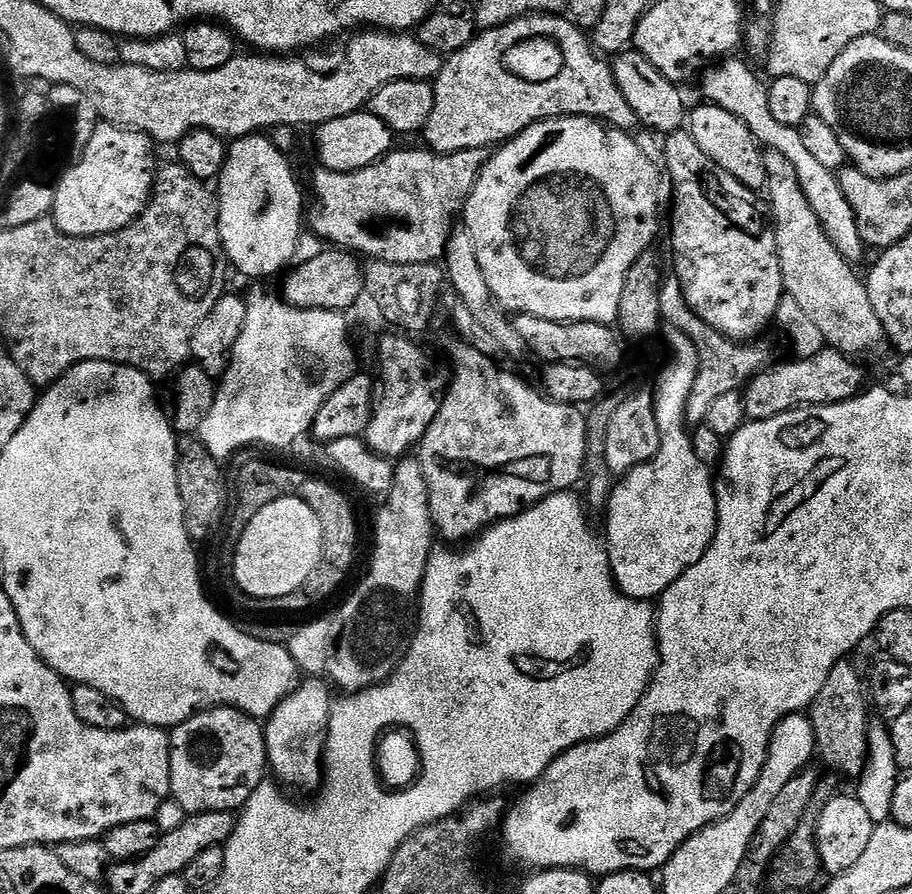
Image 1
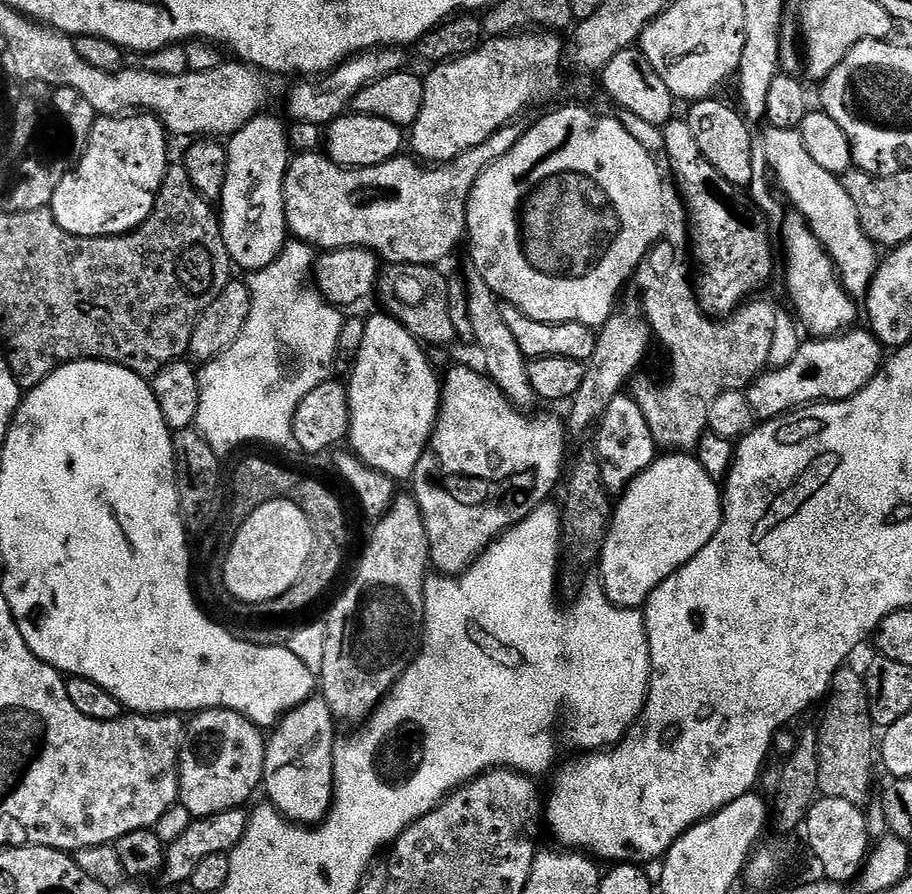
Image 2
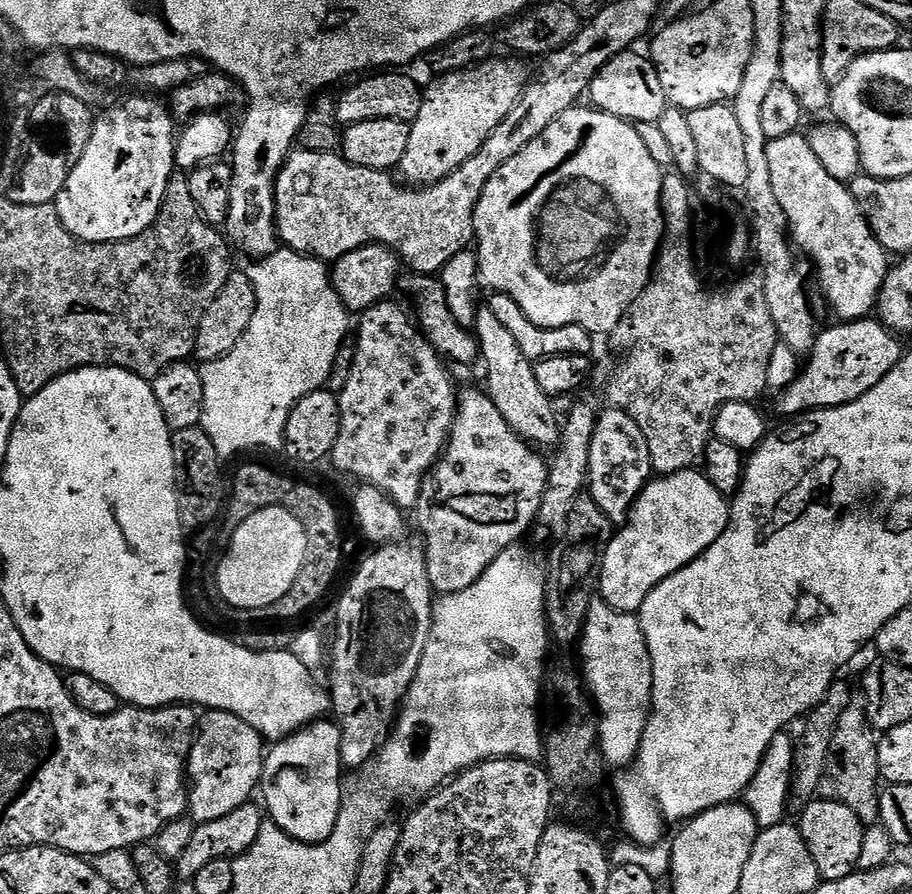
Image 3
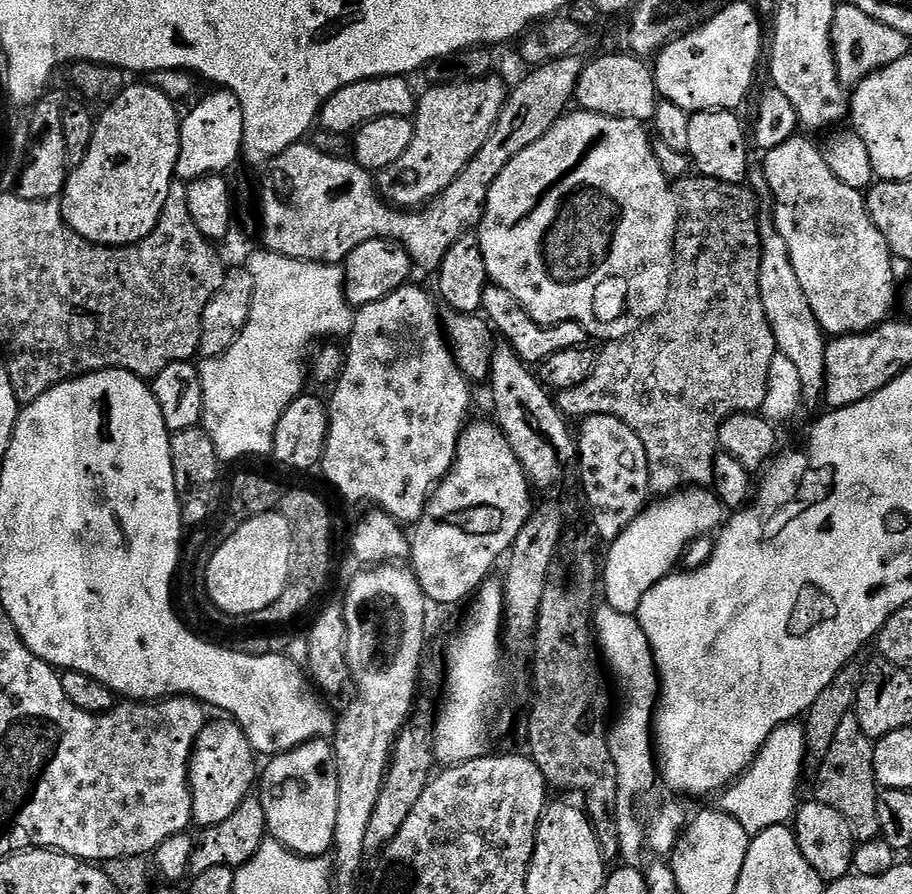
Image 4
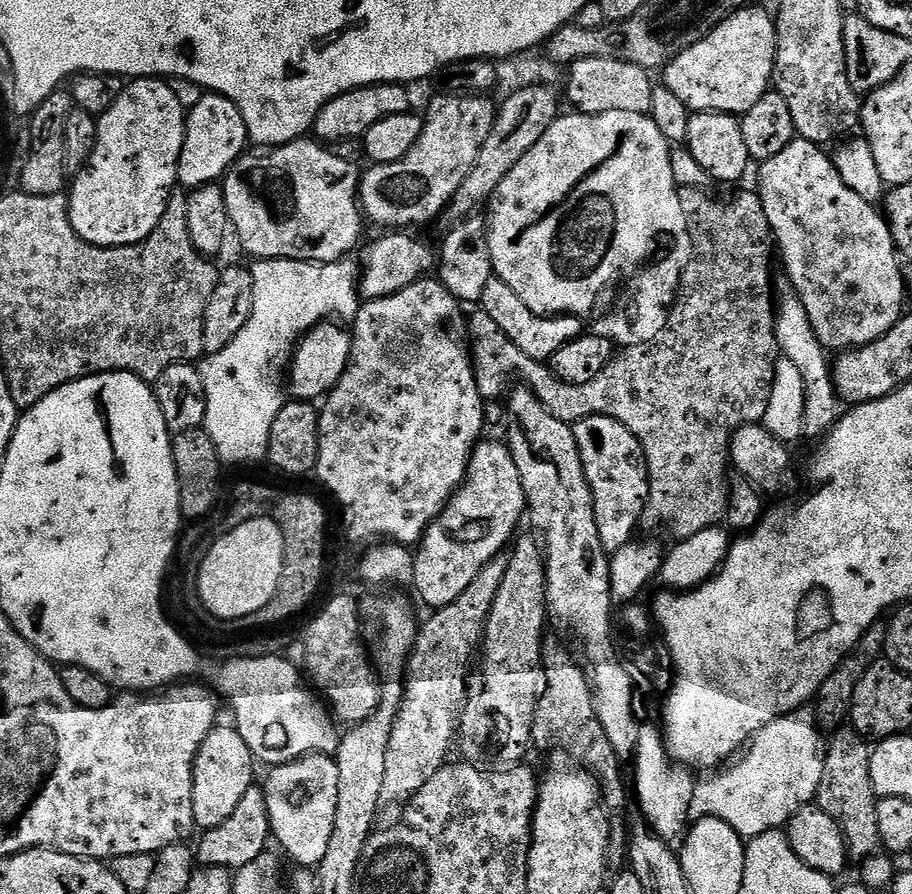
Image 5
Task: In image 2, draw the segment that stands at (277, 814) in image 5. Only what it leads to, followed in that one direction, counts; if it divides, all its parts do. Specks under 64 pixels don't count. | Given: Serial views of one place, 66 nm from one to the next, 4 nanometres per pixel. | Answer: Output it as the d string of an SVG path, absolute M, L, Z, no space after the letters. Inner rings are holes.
M314 694L306 702L291 708L275 728L271 729L266 740L268 757L264 760L264 779L262 792L265 792L267 803L277 808L287 820L294 824L315 826L328 816L332 808L332 783L334 782L334 750L338 733L338 721L323 695Z

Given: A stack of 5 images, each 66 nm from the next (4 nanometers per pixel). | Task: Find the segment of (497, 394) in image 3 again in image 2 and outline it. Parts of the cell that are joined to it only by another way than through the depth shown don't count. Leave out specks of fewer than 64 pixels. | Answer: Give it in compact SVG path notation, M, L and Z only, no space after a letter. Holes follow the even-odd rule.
M469 267L467 271L468 297L466 298L466 306L470 306L470 322L474 329L475 347L480 347L480 352L484 355L483 371L499 386L502 394L513 406L524 410L527 404L537 403L538 400L530 386L529 359L522 354L514 334L510 334L510 326L506 326L506 318L502 318L501 301L494 294L494 290L490 290L490 286L486 286L482 274L476 268Z

